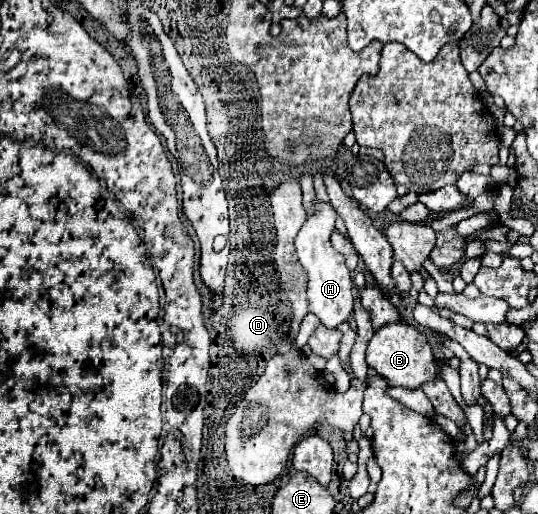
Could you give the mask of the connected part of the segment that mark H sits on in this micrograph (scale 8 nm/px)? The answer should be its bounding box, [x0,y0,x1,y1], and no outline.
[295,201,353,327]

